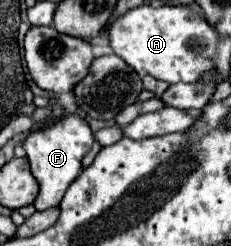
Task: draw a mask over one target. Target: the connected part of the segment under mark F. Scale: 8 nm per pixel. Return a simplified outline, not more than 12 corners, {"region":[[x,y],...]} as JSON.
{"region":[[78,114],[32,130],[36,210],[60,204],[94,144]]}

